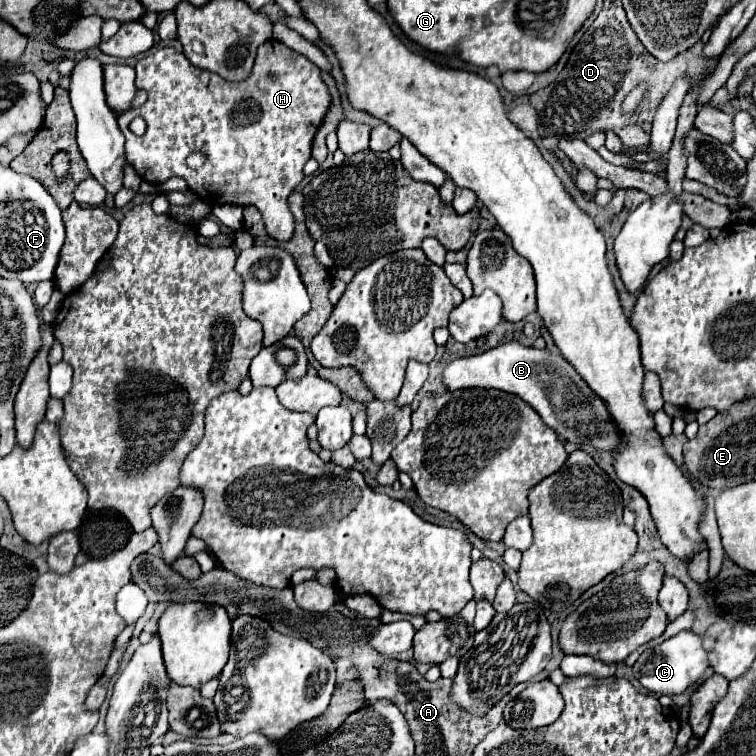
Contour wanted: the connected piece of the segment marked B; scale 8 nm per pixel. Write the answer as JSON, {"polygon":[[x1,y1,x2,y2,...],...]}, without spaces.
{"polygon":[[509,341,485,353,451,361,443,369,443,385,447,391,481,387,515,393,527,401,557,435,577,447,591,449,593,445,595,449,605,451,615,451,619,447,619,431,615,429,607,407,599,401,599,397,595,397,595,393,591,393,581,375,557,351,539,351,535,347]]}

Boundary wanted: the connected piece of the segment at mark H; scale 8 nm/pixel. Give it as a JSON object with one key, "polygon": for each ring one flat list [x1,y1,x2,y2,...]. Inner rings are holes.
{"polygon":[[267,41,255,57,255,67,245,81,231,83,217,73,199,69,173,47,157,49,137,63,137,89,147,91,149,99,119,117,119,129,125,135,127,161,141,179,161,185,171,177,185,179,187,187,209,207,215,205,255,205,263,215,267,233,277,241,289,241,295,231,295,217,289,211,287,197,303,181,303,165,311,157,313,137,329,109,331,97,321,79,321,71,305,55,299,55,279,41],[135,117,147,121,143,137,131,133,129,123]]}

